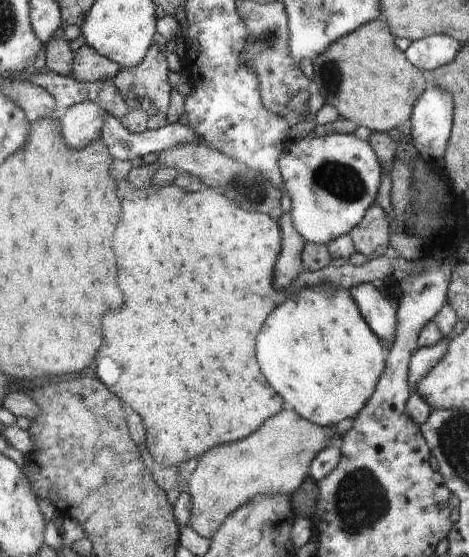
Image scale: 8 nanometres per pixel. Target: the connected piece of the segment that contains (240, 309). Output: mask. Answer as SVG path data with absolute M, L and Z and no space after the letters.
M127 178L119 181L120 196L124 196L124 224L120 224L120 232L116 232L116 260L120 260L120 284L124 284L124 292L128 292L128 304L124 304L122 310L110 312L108 316L104 316L104 344L96 355L97 376L120 400L128 404L132 412L141 416L144 428L146 428L146 446L148 446L148 452L154 458L156 465L165 469L177 467L179 464L192 464L192 460L199 461L200 457L212 447L246 439L254 431L258 431L271 416L278 415L284 409L283 397L272 388L267 377L264 378L258 368L256 354L254 354L254 340L256 340L256 334L260 332L264 320L279 304L285 301L288 294L294 294L301 288L314 287L324 283L349 290L357 285L377 283L384 276L396 271L396 260L399 253L396 249L388 248L382 256L367 260L360 266L354 266L347 262L342 266L330 264L316 272L303 271L288 291L277 291L273 287L275 264L282 252L282 229L279 227L278 221L267 214L242 208L224 196L224 193L210 186L204 186L200 191L188 191L181 189L176 184L165 187L151 185L146 188L136 188Z

